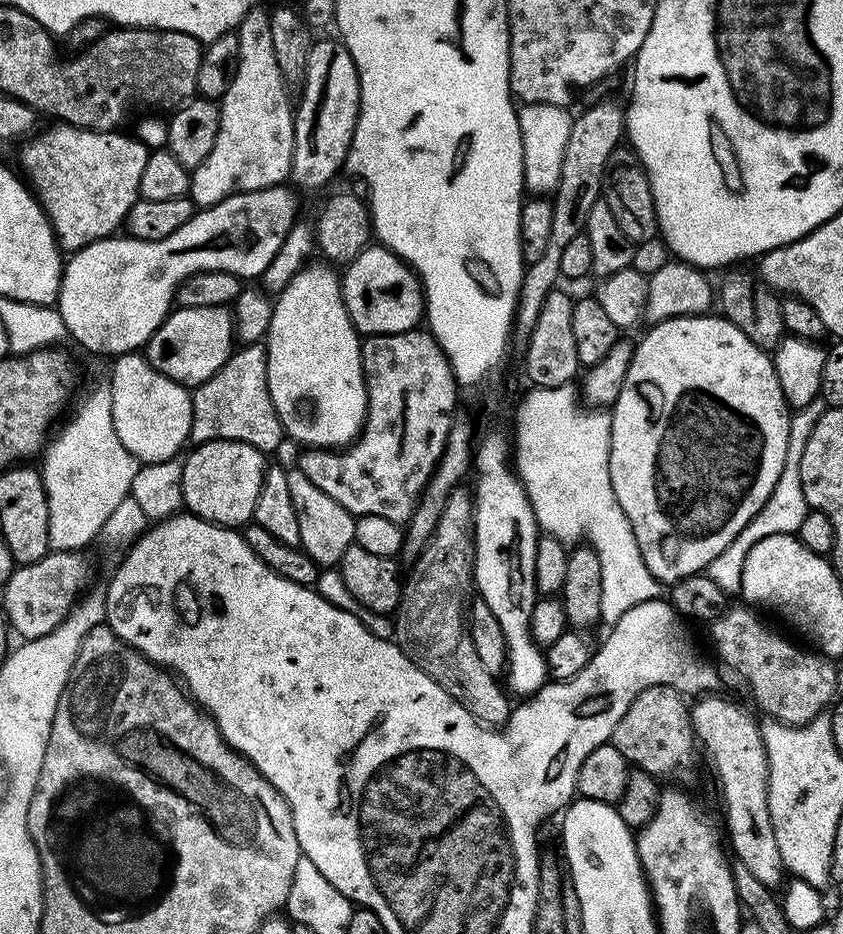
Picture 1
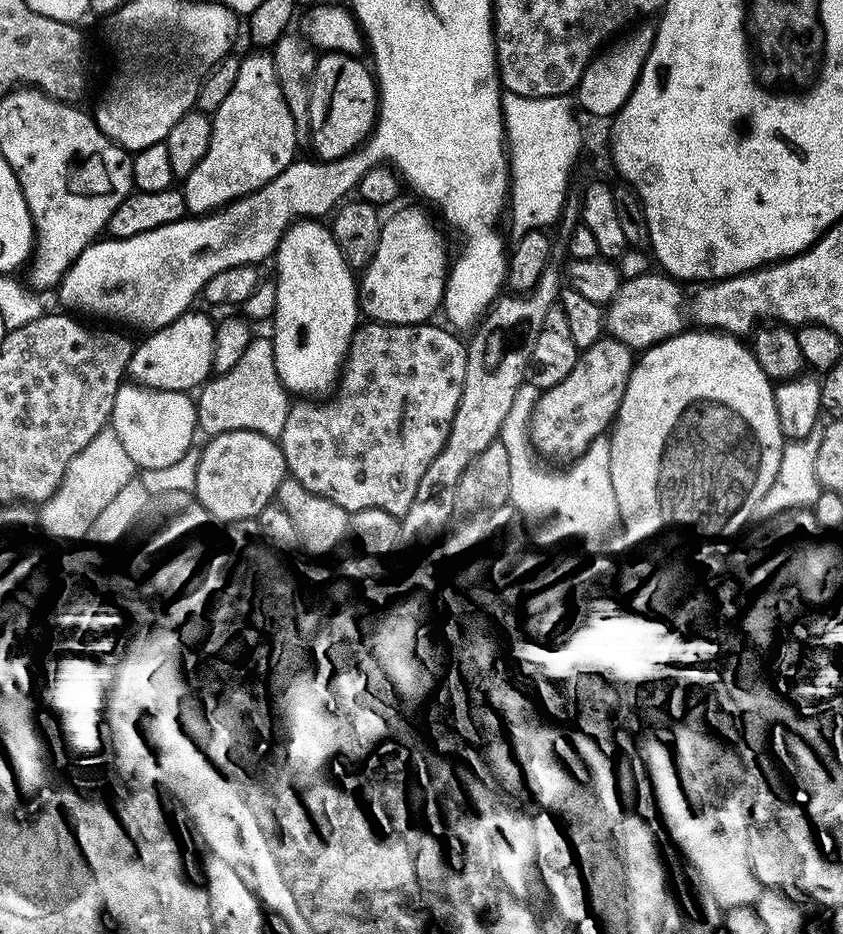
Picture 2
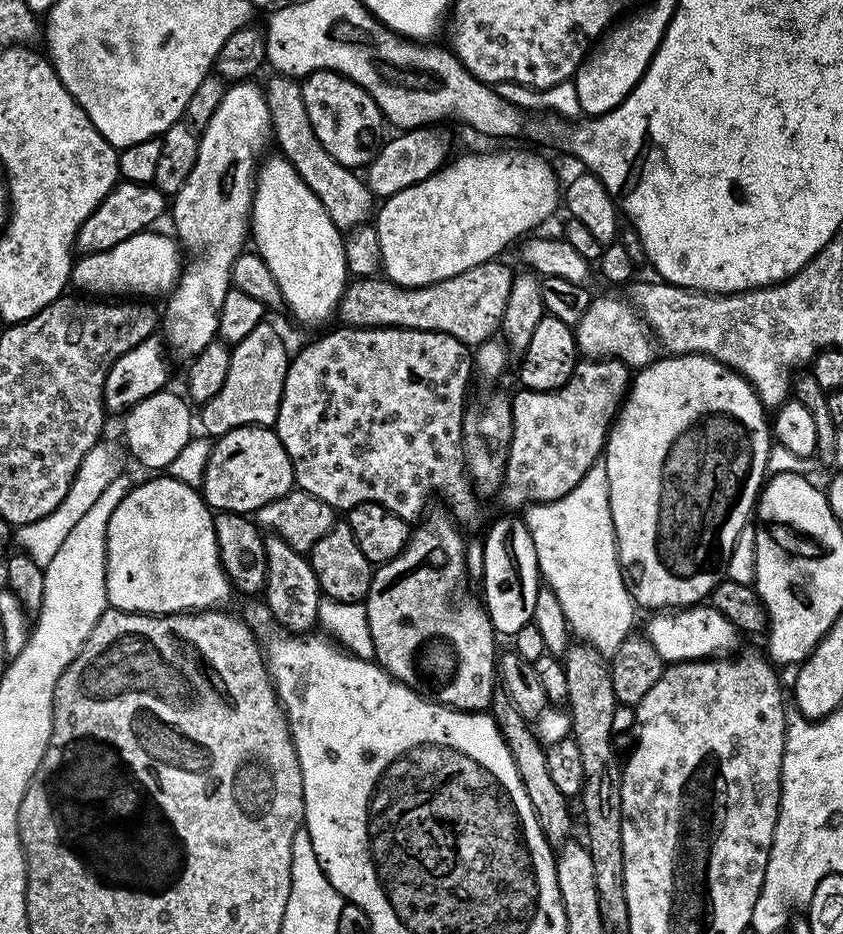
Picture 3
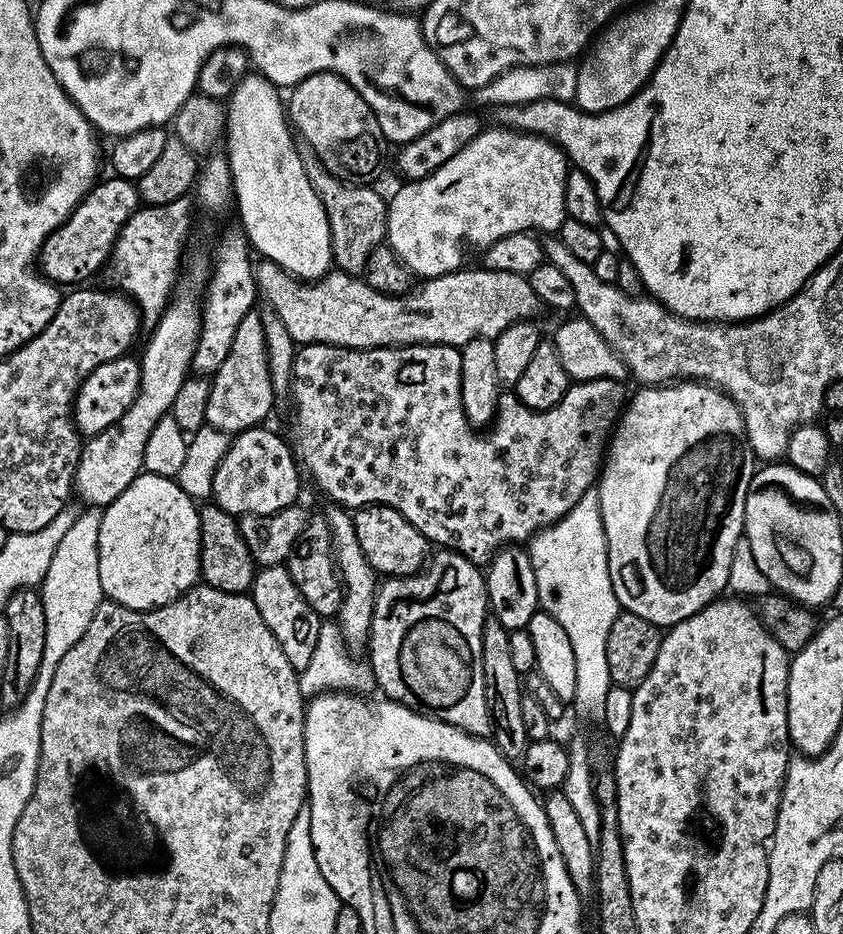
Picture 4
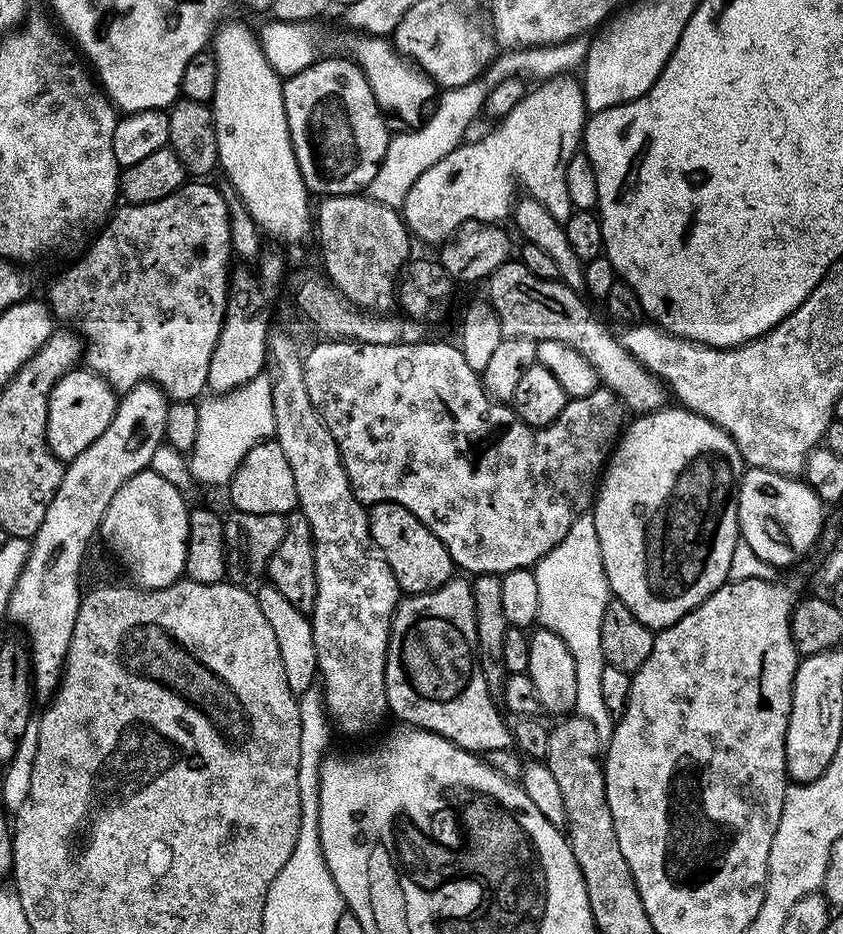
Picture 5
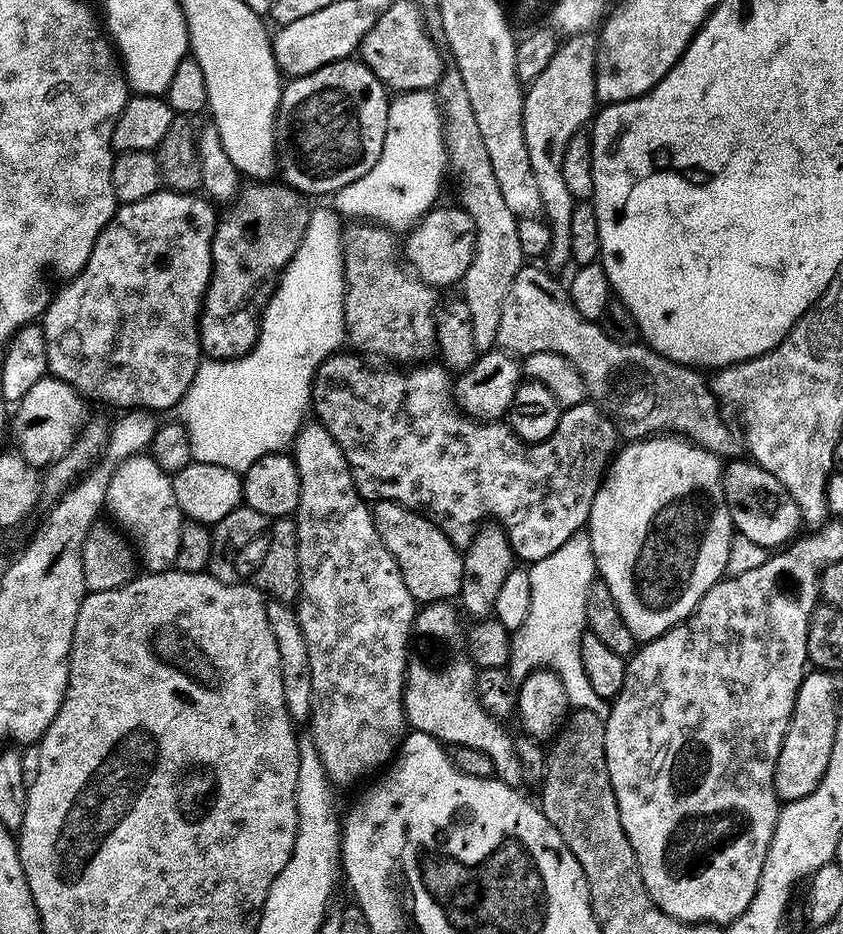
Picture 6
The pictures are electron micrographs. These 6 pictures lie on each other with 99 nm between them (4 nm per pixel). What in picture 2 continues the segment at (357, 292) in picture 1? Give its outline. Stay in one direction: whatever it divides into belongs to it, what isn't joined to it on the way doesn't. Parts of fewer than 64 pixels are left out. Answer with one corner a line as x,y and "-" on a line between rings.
420,208
398,209
389,220
387,217
381,223
380,241
372,261
362,269
358,280
358,299
363,315
377,324
422,324
431,321
435,317
432,315
444,303
444,286
449,267
448,248
435,222

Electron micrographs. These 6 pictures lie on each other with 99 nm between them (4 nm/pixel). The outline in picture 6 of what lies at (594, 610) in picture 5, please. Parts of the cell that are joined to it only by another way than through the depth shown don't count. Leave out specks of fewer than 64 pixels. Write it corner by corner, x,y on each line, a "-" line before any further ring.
587,531
572,536
554,554
535,561
527,569
530,578
530,614
526,622
512,632
512,649
508,659
508,674
513,681
525,680
537,668
549,668
562,678
569,705
573,709
590,710
590,714
607,717
609,701
594,692
582,664
580,643
586,633
586,604
597,579
596,559

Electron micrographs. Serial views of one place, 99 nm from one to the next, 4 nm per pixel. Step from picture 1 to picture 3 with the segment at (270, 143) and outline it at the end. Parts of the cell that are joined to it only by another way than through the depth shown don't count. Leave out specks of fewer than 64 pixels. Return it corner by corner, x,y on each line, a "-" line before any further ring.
256,82
233,83
225,91
218,110
214,110
214,118
210,118
210,122
202,126
199,133
198,158
194,158
194,170
190,170
190,178
186,178
182,190
178,190
178,194
171,197
170,220
172,216
172,224
176,227
174,236
186,253
187,259
183,261
175,286
163,301
165,304
164,312
162,308
162,340
167,351
171,355
173,352
174,355
181,356
184,362
191,361
192,357
206,350
211,340
217,339
222,302
226,302
226,294
232,288
234,258
238,258
241,252
245,251
250,240
252,193
256,186
258,161
265,155
264,147
270,144
271,136
272,122
264,97
264,88
256,85

